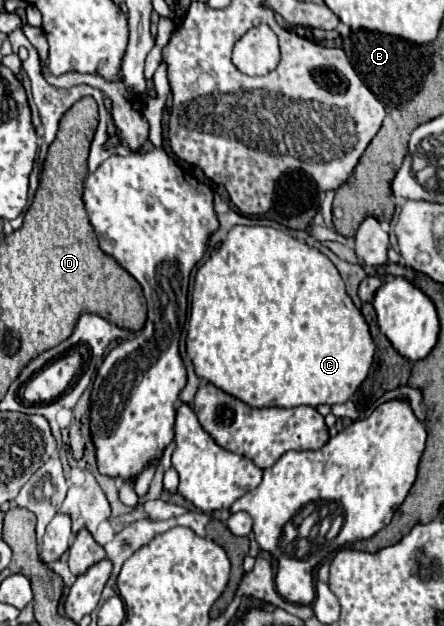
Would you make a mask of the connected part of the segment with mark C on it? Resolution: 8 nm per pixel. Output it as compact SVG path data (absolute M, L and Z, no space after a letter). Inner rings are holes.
M235 226L231 228L227 240L219 246L217 252L211 254L211 258L199 266L195 276L195 288L193 288L193 300L191 300L191 318L189 318L189 332L187 332L187 354L195 366L195 374L199 378L205 378L207 382L219 386L223 392L243 400L249 406L255 408L295 408L295 406L319 406L319 404L341 404L347 402L359 384L367 378L369 368L373 364L375 344L369 334L369 326L363 318L363 314L357 310L349 294L345 292L345 284L333 266L333 262L321 254L319 250L295 240L293 236L285 234L283 230L275 230L269 226Z

